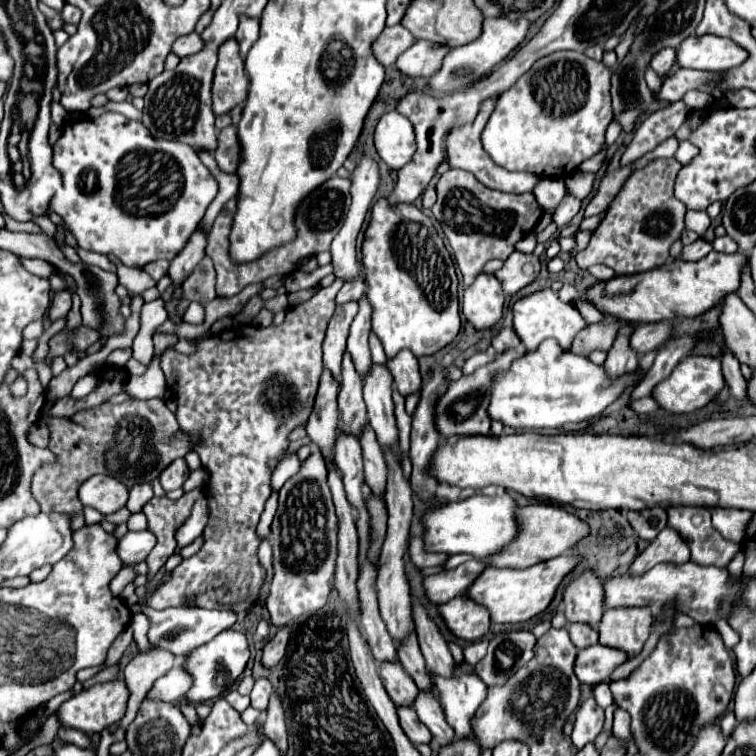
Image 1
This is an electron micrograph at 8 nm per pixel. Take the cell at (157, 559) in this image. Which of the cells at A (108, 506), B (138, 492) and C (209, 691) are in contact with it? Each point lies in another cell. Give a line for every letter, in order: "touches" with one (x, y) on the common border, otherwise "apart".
A: apart
B: touches (145, 502)
C: apart

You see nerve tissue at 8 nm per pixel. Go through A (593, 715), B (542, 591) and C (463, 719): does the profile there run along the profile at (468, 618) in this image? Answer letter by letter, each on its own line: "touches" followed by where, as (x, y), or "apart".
A: apart
B: touches (480, 606)
C: apart

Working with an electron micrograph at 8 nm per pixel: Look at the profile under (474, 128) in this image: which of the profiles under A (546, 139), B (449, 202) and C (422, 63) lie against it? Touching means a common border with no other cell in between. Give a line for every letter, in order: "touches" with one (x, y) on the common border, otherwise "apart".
A: touches (493, 159)
B: touches (485, 184)
C: apart

